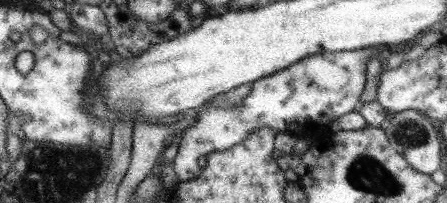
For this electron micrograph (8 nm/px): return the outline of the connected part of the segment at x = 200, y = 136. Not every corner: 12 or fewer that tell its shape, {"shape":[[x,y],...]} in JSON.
{"shape":[[382,47],[314,54],[206,106],[178,138],[180,182],[200,156],[258,129],[293,135],[356,111]]}

